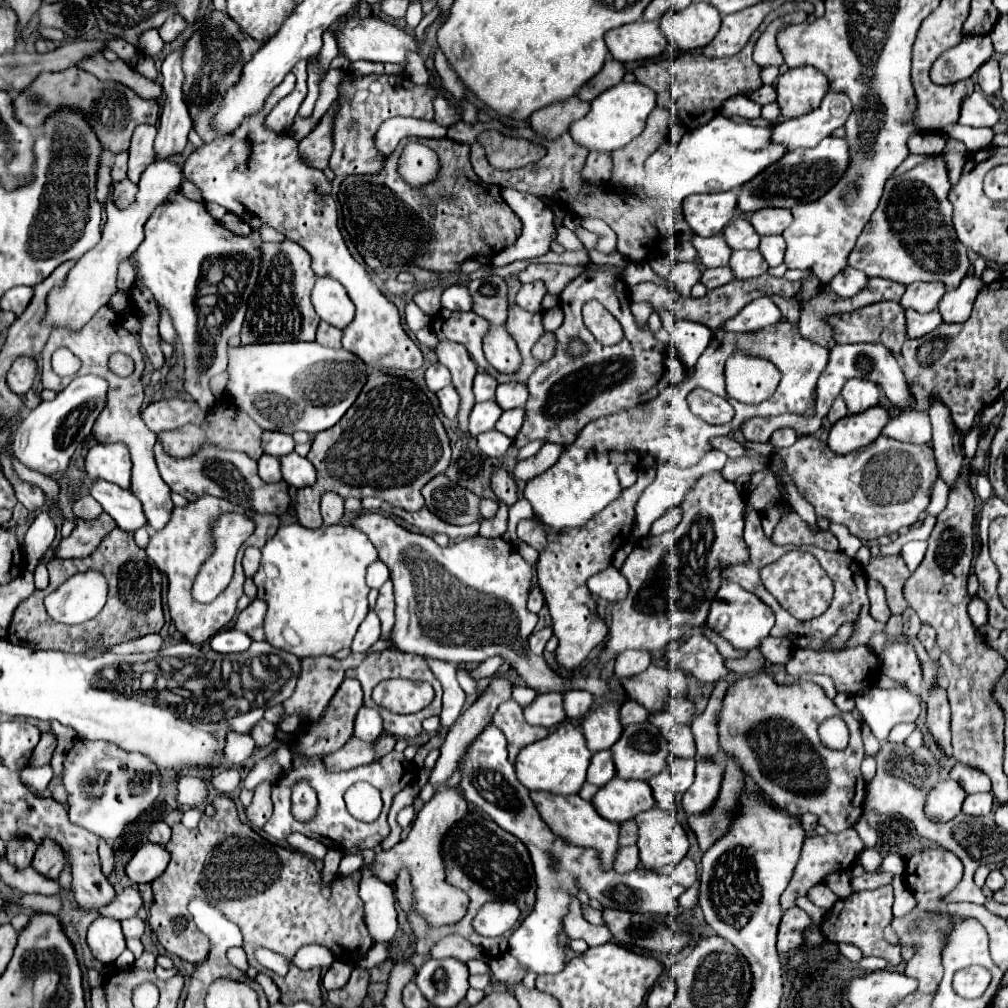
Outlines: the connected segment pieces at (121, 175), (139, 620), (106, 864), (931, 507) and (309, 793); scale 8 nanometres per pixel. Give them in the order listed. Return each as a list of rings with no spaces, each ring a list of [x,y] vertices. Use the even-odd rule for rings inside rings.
[[[120,152],[114,160],[114,168],[112,168],[112,180],[120,182],[126,178],[126,162],[128,162],[128,152]]]
[[[114,528],[94,554],[76,560],[50,560],[48,572],[50,572],[48,588],[34,590],[16,608],[8,628],[8,640],[12,644],[24,644],[32,648],[58,648],[62,652],[98,656],[102,654],[102,648],[136,640],[150,632],[160,632],[160,628],[164,626],[160,570],[154,566],[154,562],[150,562],[150,558],[146,558],[146,552],[136,546],[132,534]],[[86,570],[100,572],[108,582],[108,604],[102,608],[102,614],[92,618],[90,622],[76,624],[76,626],[54,622],[44,608],[44,596],[54,592],[62,582],[66,582],[76,572],[86,572]]]
[[[100,840],[98,854],[100,854],[102,874],[104,874],[104,876],[110,876],[110,872],[112,872],[112,868],[114,868],[114,852],[112,852],[112,846],[110,846],[108,842],[102,842],[102,840]]]
[[[938,478],[934,482],[934,490],[932,490],[932,500],[926,508],[926,514],[930,516],[938,516],[944,508],[946,508],[946,502],[948,502],[948,486],[942,482],[942,478]]]
[[[298,782],[291,794],[293,816],[300,822],[310,822],[316,816],[318,798],[316,792],[308,786],[308,782]]]

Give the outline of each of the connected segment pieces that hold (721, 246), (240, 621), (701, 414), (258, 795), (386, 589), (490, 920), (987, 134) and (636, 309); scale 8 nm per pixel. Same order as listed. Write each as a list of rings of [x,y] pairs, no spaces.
[[[722,234],[714,236],[714,238],[700,238],[700,236],[692,236],[692,246],[698,252],[700,262],[706,268],[716,268],[716,266],[728,266],[730,260],[730,246],[726,246],[726,240],[722,238]]]
[[[254,600],[246,610],[242,610],[236,618],[234,628],[246,632],[252,640],[264,640],[264,630],[262,630],[262,622],[264,622],[264,614],[266,614],[266,602],[262,600]]]
[[[700,388],[688,396],[688,406],[698,418],[706,420],[708,424],[726,424],[730,422],[730,416],[734,416],[734,408],[728,400]]]
[[[260,782],[260,784],[256,786],[256,792],[254,792],[254,800],[252,800],[252,804],[246,808],[248,820],[250,820],[252,824],[256,824],[258,828],[262,828],[262,826],[266,824],[266,820],[270,818],[270,814],[272,814],[270,788],[272,788],[270,782]]]
[[[390,580],[380,588],[380,596],[378,596],[374,612],[378,614],[378,618],[382,622],[382,634],[390,636],[388,632],[394,626],[394,590],[392,590],[392,582]]]
[[[490,900],[478,910],[478,914],[472,920],[472,926],[482,936],[502,936],[516,924],[518,918],[520,910],[514,902]]]
[[[954,124],[954,126],[950,126],[950,130],[944,130],[944,136],[964,142],[968,150],[980,150],[980,148],[992,144],[994,130],[992,128],[970,128],[970,126]]]
[[[642,302],[642,304],[638,304],[638,306],[632,306],[632,314],[634,314],[634,318],[638,320],[638,324],[646,324],[650,312],[654,312],[654,310],[652,310],[652,306],[646,304],[646,302]]]

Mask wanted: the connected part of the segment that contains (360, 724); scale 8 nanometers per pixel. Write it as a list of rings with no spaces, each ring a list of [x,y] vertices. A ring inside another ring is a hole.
[[[362,706],[354,720],[354,738],[374,742],[382,734],[382,718],[376,710]]]

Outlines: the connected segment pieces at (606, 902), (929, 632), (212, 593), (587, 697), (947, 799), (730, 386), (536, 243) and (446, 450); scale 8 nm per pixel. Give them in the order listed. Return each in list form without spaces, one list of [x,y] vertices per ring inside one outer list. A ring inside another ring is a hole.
[[[488,724],[478,738],[466,748],[466,754],[462,756],[458,764],[458,772],[462,772],[460,790],[464,798],[472,804],[476,804],[480,810],[484,810],[500,828],[506,832],[518,836],[534,862],[538,892],[536,892],[536,906],[534,912],[520,924],[518,930],[514,930],[510,938],[510,954],[518,958],[518,962],[528,972],[538,974],[556,974],[566,964],[566,948],[558,944],[558,932],[564,928],[562,918],[568,914],[568,902],[570,894],[578,894],[578,890],[586,890],[590,898],[596,898],[602,906],[608,908],[620,908],[640,914],[676,914],[678,910],[678,898],[686,890],[678,882],[674,882],[664,872],[652,872],[638,866],[634,872],[618,874],[614,870],[604,872],[598,866],[598,856],[594,850],[582,850],[580,846],[570,846],[562,842],[562,838],[556,838],[550,828],[542,822],[538,812],[534,810],[534,804],[530,802],[530,792],[524,788],[514,772],[514,766],[508,762],[506,752],[506,738],[504,734],[494,726]]]
[[[922,622],[920,632],[918,632],[918,640],[920,640],[920,642],[926,646],[926,650],[936,648],[936,632],[934,632],[934,628],[932,628],[930,624]]]
[[[222,514],[220,516],[220,520],[214,526],[216,550],[208,558],[208,562],[202,566],[202,570],[200,570],[200,574],[198,574],[196,582],[194,582],[194,588],[192,588],[192,594],[194,594],[196,600],[200,600],[200,602],[212,602],[230,584],[232,572],[234,572],[236,552],[242,546],[242,542],[252,534],[252,530],[254,530],[254,522],[250,522],[250,518],[244,516],[244,514]]]
[[[570,690],[564,694],[564,710],[568,718],[584,718],[594,708],[594,694],[586,690]]]
[[[950,780],[938,782],[926,796],[924,812],[930,820],[948,822],[960,814],[964,798],[966,792],[958,786],[958,782],[950,782]]]
[[[734,354],[726,362],[726,392],[744,404],[760,404],[770,398],[778,386],[778,378],[778,368],[766,360]]]
[[[502,188],[500,194],[502,194],[502,198],[506,200],[506,204],[508,204],[508,206],[518,214],[518,218],[522,220],[524,232],[522,232],[522,236],[516,240],[516,244],[504,248],[502,254],[496,254],[496,256],[492,258],[492,266],[500,268],[500,266],[508,266],[508,264],[512,264],[512,262],[516,262],[516,260],[532,260],[532,258],[544,256],[544,254],[550,250],[552,238],[556,236],[556,230],[554,230],[554,224],[552,224],[552,218],[554,218],[552,210],[550,210],[538,196],[534,196],[534,194],[518,192],[518,190],[514,190],[514,188]]]
[[[374,370],[370,372],[354,406],[350,406],[350,410],[342,416],[342,422],[338,422],[338,426],[332,426],[330,430],[322,430],[316,434],[312,450],[308,452],[308,460],[316,468],[316,482],[298,490],[296,512],[302,526],[318,528],[322,524],[320,498],[330,490],[338,492],[342,498],[354,496],[362,500],[366,496],[376,496],[408,512],[420,510],[424,506],[424,498],[420,494],[422,486],[434,476],[442,474],[450,464],[450,440],[442,422],[434,414],[430,400],[418,386],[414,386],[414,382]]]

